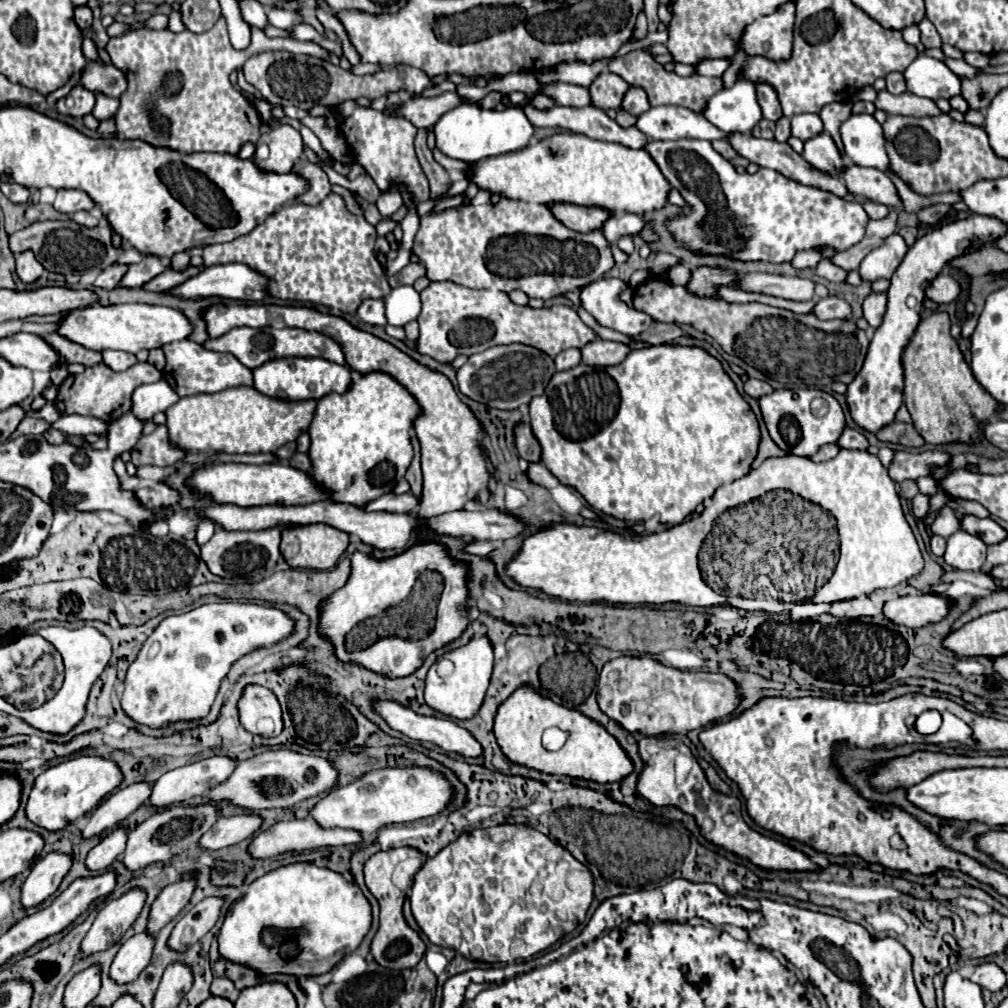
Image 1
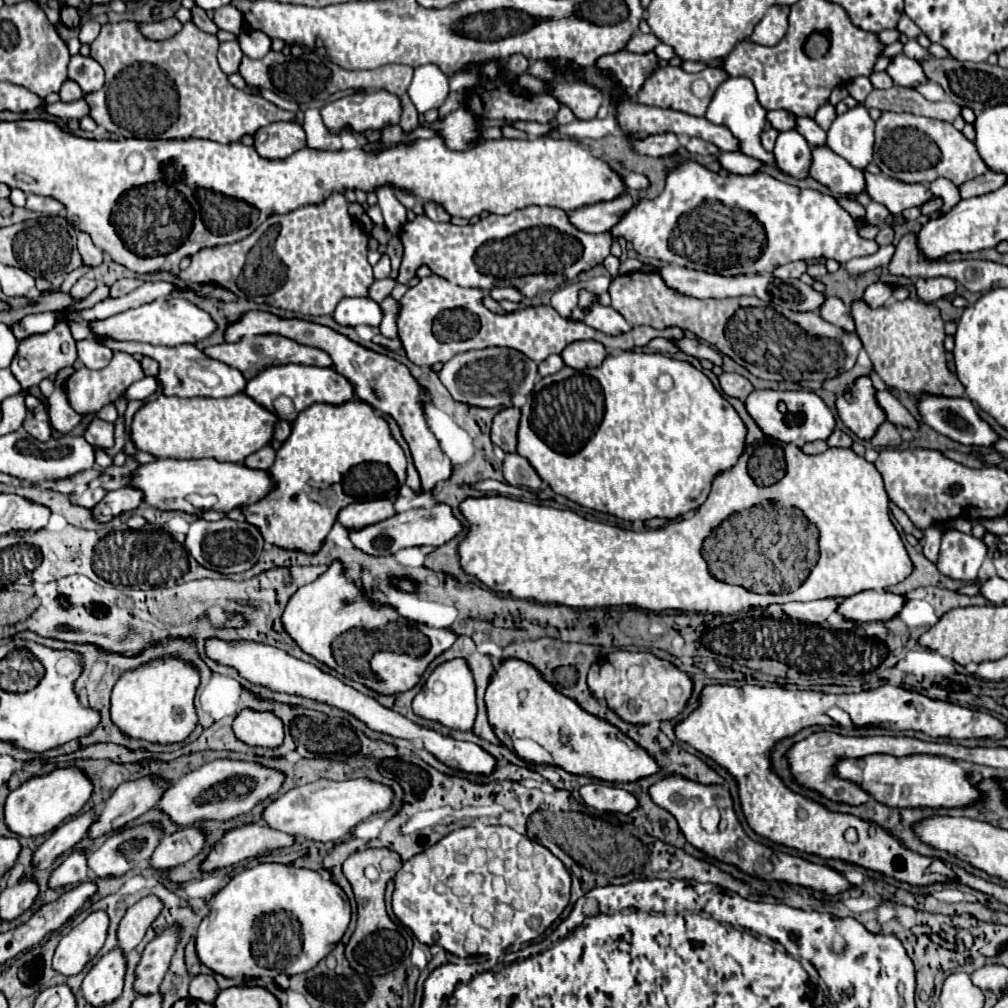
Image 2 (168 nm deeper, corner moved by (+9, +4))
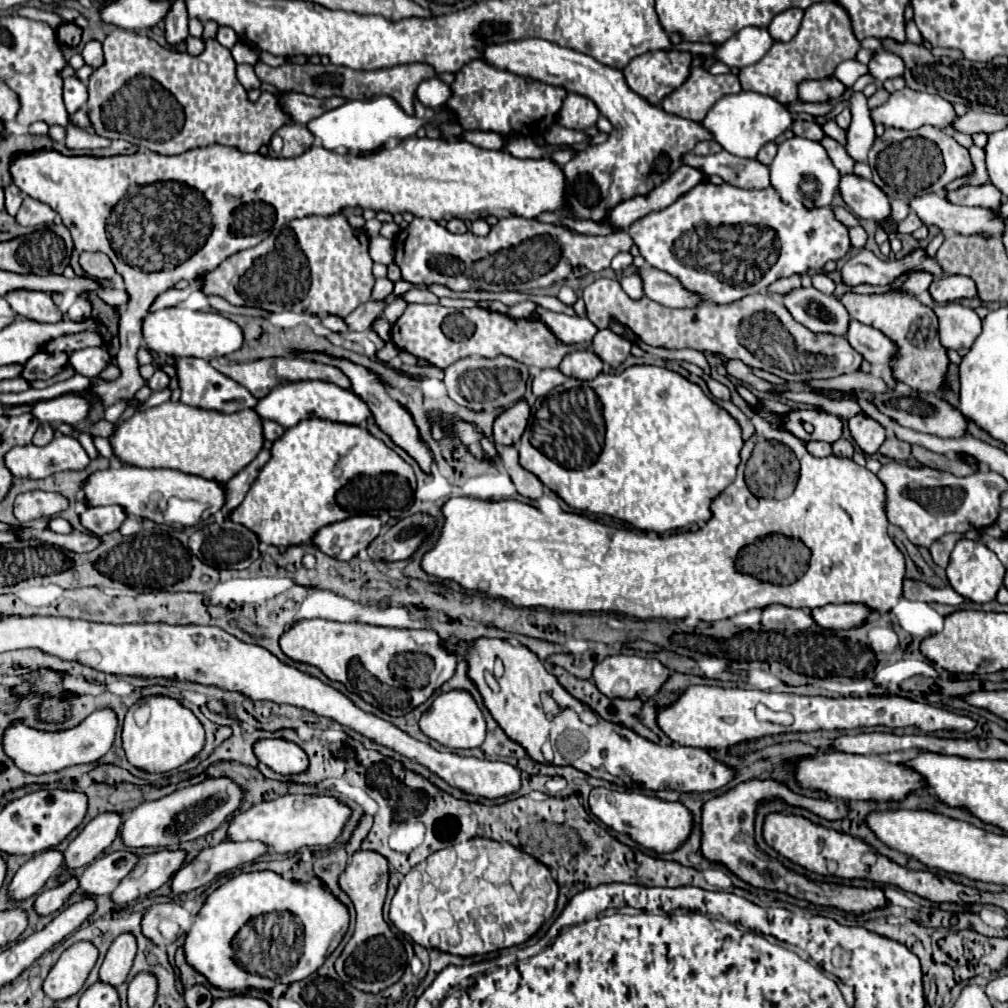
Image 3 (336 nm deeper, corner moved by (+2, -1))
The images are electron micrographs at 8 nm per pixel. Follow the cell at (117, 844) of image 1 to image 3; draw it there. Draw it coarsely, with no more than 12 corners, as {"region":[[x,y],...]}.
{"region":[[76,878],[34,900],[38,916],[56,912],[76,888]]}

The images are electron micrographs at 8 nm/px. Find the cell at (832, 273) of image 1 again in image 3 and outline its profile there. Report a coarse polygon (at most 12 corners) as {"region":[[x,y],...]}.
{"region":[[814,274],[812,286],[824,294],[834,294],[836,284],[826,274]]}

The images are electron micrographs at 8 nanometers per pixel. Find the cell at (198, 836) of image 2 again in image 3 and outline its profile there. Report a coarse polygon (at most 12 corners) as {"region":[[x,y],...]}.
{"region":[[182,850],[142,856],[110,894],[128,904],[182,868]]}

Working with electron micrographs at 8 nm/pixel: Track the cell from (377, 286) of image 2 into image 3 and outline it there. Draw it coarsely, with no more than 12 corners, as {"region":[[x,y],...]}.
{"region":[[366,302],[344,318],[350,332],[368,330],[384,302]]}

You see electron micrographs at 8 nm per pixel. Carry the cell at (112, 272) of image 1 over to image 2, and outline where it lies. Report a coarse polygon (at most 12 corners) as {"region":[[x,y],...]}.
{"region":[[81,277],[71,287],[75,299],[87,297],[95,287],[95,279]]}

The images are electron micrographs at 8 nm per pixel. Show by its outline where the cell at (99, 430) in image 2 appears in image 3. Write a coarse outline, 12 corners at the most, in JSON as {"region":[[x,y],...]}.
{"region":[[108,420],[92,424],[94,436],[108,438],[114,424]]}

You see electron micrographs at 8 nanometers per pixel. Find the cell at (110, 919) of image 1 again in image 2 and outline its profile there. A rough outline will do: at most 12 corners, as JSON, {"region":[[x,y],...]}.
{"region":[[97,909],[57,945],[53,967],[79,973],[103,947],[109,915]]}

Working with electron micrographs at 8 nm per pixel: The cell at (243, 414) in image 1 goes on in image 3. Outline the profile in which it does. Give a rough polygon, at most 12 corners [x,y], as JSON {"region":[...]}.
{"region":[[164,402],[116,424],[122,464],[224,484],[262,448],[254,410]]}

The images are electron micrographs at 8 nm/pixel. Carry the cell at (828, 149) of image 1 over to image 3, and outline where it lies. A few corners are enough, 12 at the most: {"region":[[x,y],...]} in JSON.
{"region":[[842,176],[840,194],[858,218],[884,222],[888,196],[872,180]]}

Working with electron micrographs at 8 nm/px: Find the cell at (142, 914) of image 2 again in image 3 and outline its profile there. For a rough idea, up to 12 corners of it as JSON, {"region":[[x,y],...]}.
{"region":[[118,936],[98,980],[118,988],[136,954],[134,936]]}

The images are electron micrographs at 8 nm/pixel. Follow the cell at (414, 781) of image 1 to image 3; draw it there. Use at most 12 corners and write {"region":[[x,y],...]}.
{"region":[[288,794],[252,804],[226,840],[274,852],[328,846],[350,808],[332,796]]}

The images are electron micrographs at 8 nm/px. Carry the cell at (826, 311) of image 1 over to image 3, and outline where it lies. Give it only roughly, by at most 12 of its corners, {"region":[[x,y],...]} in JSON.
{"region":[[850,322],[850,346],[890,366],[898,346],[880,330]]}

